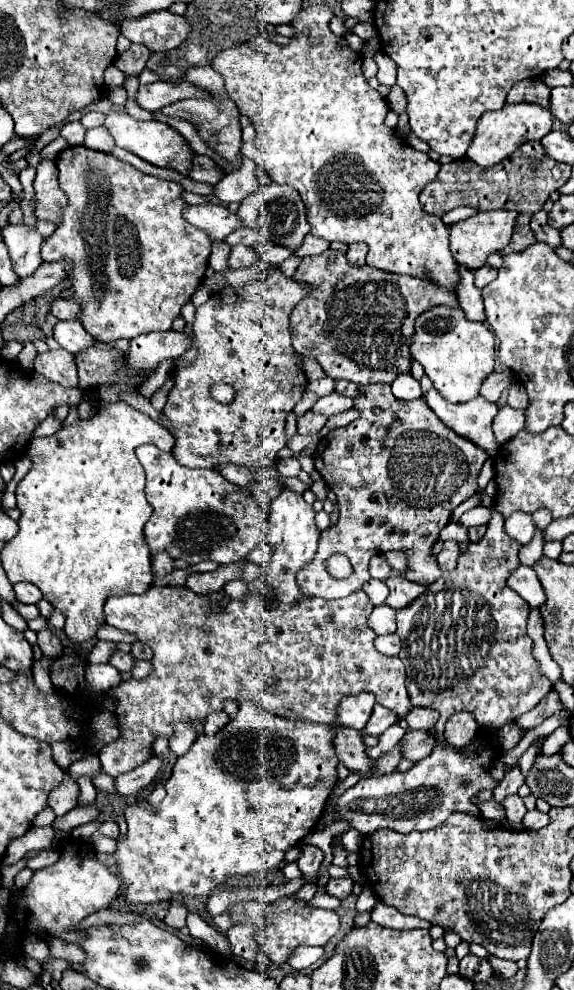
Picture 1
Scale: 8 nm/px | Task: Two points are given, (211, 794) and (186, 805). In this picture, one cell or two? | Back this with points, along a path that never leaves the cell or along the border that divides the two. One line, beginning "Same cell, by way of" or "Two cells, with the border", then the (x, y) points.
Same cell, by way of (204, 793)

